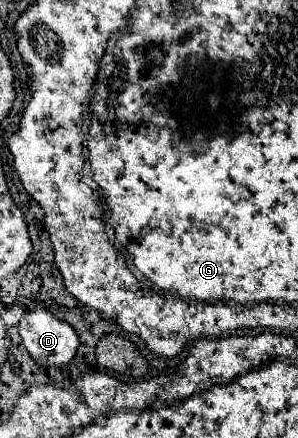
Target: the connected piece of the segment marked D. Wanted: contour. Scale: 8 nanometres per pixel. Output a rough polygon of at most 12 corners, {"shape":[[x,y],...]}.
{"shape":[[45,308],[19,322],[27,352],[41,366],[69,362],[77,332]]}

